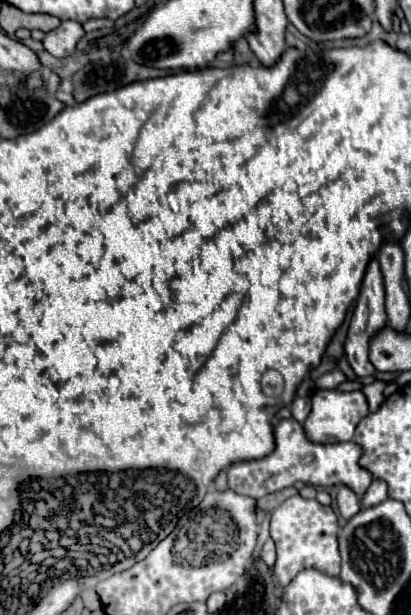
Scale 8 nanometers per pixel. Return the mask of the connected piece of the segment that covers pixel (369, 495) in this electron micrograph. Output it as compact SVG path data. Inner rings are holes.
M372 481L370 487L366 489L364 497L360 499L360 509L368 509L372 505L378 505L388 499L388 487L384 481Z

